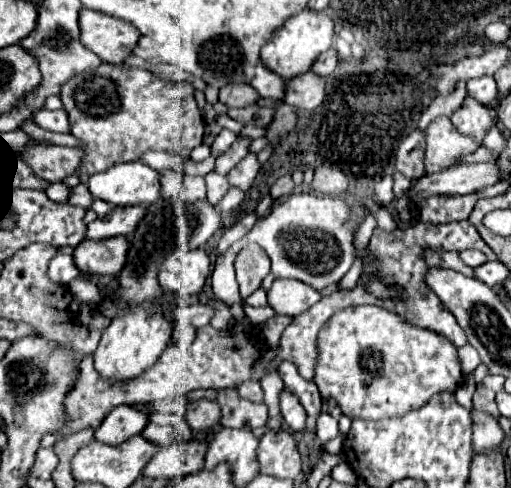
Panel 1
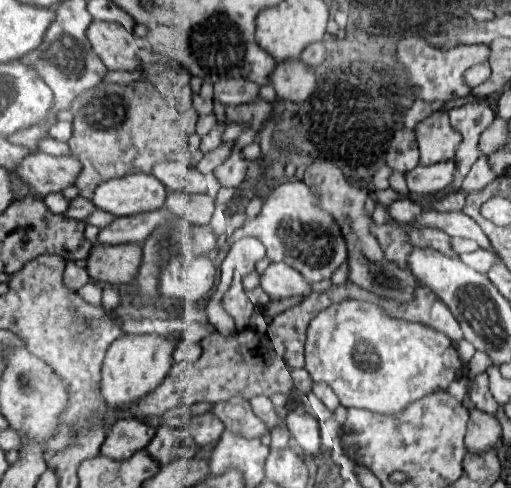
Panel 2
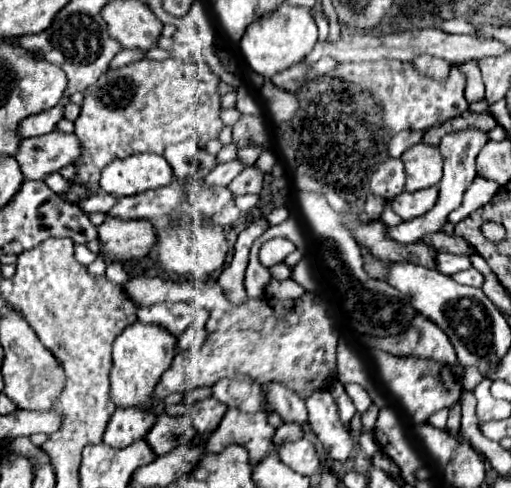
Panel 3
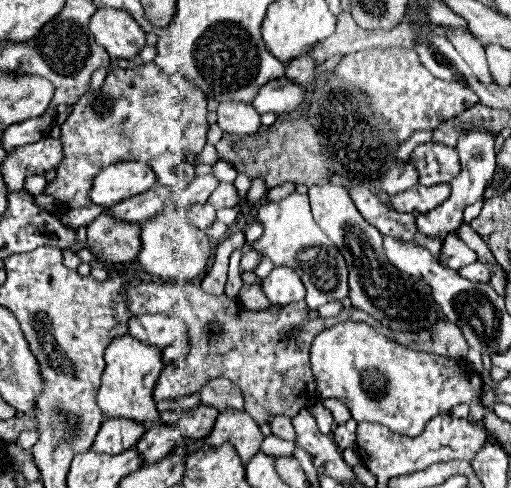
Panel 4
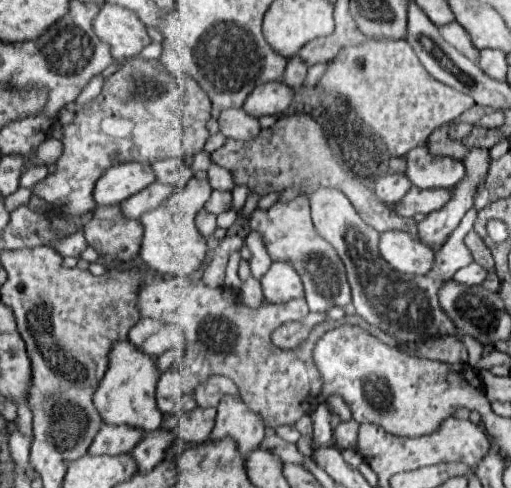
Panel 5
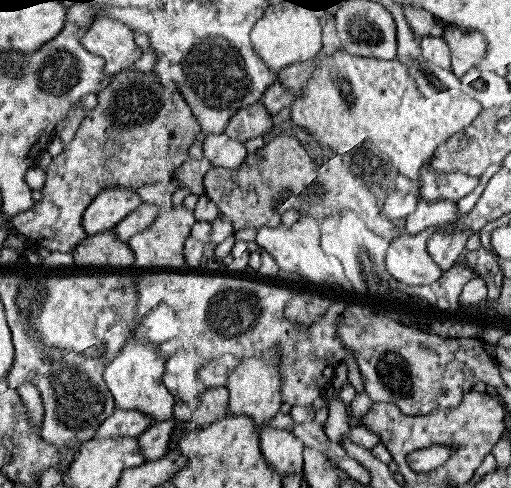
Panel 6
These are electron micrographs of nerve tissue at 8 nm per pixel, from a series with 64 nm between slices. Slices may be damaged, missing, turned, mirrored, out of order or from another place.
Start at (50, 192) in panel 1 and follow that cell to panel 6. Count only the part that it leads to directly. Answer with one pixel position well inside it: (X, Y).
(22, 115)

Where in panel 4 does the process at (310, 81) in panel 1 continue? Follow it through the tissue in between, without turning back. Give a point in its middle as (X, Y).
(281, 96)

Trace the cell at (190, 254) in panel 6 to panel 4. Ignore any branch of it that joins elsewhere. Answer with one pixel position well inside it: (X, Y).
(202, 216)

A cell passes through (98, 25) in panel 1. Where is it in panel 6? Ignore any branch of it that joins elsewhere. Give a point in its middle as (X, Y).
(105, 37)

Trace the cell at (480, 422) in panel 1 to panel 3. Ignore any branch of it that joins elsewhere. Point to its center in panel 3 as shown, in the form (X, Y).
(466, 470)

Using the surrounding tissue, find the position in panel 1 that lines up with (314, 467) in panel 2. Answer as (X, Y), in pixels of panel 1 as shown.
(308, 455)

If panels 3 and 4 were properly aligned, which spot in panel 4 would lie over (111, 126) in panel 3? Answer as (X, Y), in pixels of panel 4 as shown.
(96, 134)

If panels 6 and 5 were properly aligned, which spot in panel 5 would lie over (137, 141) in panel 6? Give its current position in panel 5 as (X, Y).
(150, 120)

